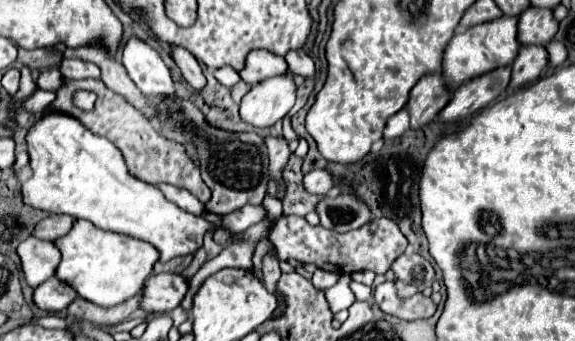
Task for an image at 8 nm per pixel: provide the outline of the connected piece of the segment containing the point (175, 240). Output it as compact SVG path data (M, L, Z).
M58 112L44 114L28 130L26 142L28 142L28 156L30 156L30 168L32 168L32 176L22 184L22 200L26 206L44 210L50 214L68 214L76 220L88 220L102 230L128 234L132 238L144 240L160 252L160 262L166 262L180 254L194 252L192 246L200 246L204 234L210 230L216 230L216 226L208 222L206 218L188 214L180 210L176 204L168 202L164 194L160 192L160 188L130 176L126 170L122 152L110 140L90 132L78 120L72 120L72 116L64 116Z

